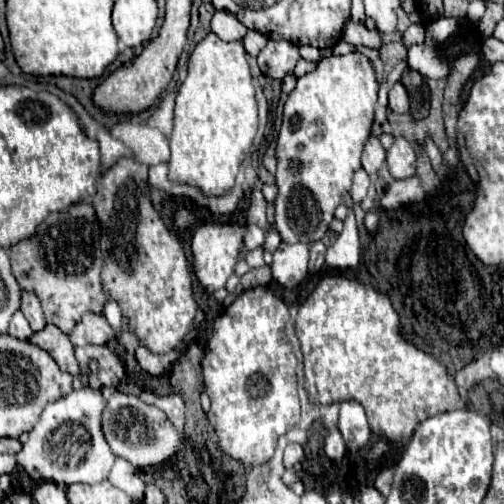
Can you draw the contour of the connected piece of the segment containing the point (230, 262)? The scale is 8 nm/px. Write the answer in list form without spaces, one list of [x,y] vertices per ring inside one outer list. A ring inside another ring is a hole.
[[[204,223],[196,229],[192,237],[194,273],[208,293],[214,293],[216,289],[224,287],[226,279],[232,275],[238,255],[242,251],[244,233],[246,233],[246,225],[238,225],[238,223]]]

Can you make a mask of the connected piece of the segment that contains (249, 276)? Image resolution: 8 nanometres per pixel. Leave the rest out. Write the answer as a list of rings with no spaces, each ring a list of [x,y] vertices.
[[[262,265],[258,269],[250,269],[246,275],[240,277],[240,287],[242,289],[252,289],[252,287],[264,287],[272,281],[272,275],[270,275],[270,267],[268,265]]]

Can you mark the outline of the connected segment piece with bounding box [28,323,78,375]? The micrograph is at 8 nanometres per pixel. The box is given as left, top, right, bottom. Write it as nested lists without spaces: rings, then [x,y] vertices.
[[[48,323],[42,331],[32,333],[28,341],[42,347],[44,351],[48,351],[62,371],[66,371],[70,375],[78,375],[78,361],[74,357],[74,347],[72,347],[68,335],[58,331],[58,327]]]

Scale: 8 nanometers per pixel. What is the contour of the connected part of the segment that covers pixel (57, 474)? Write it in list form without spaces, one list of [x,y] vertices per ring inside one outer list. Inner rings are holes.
[[[84,385],[70,391],[62,399],[48,403],[30,431],[28,441],[22,445],[22,451],[16,453],[16,461],[24,471],[34,479],[46,479],[60,485],[72,483],[100,483],[108,479],[108,473],[114,465],[114,453],[110,451],[102,435],[102,413],[106,409],[106,399],[100,389]]]

